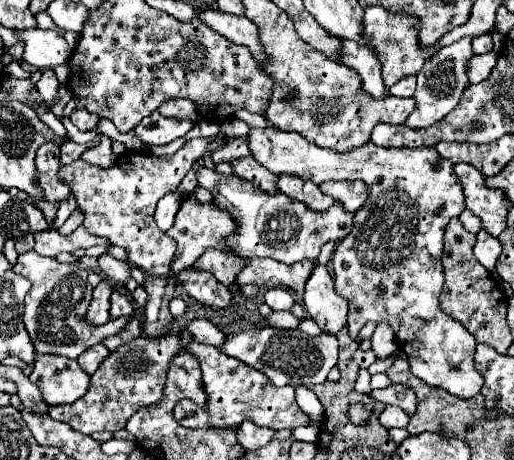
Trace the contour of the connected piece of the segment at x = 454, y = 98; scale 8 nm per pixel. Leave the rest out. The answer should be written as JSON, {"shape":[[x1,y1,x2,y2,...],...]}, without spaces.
{"shape":[[462,39,456,41,444,49,440,49,418,73,418,89,414,93,416,109,412,111,412,115,406,119,406,125,410,129,422,129,422,127,430,127,436,121,440,121,442,117,446,117,460,101,464,89,470,85,468,83,468,63,474,57,472,51,472,41,470,39]]}

